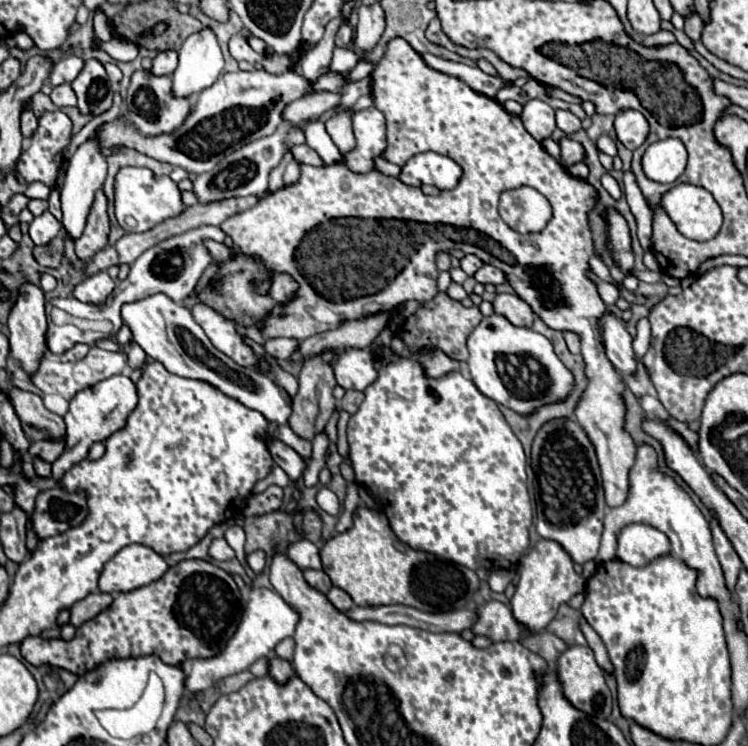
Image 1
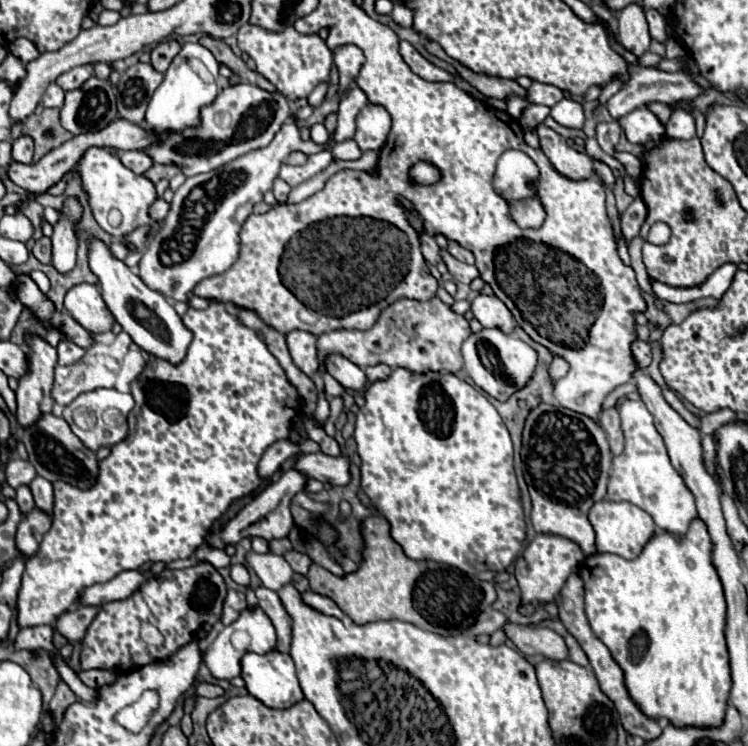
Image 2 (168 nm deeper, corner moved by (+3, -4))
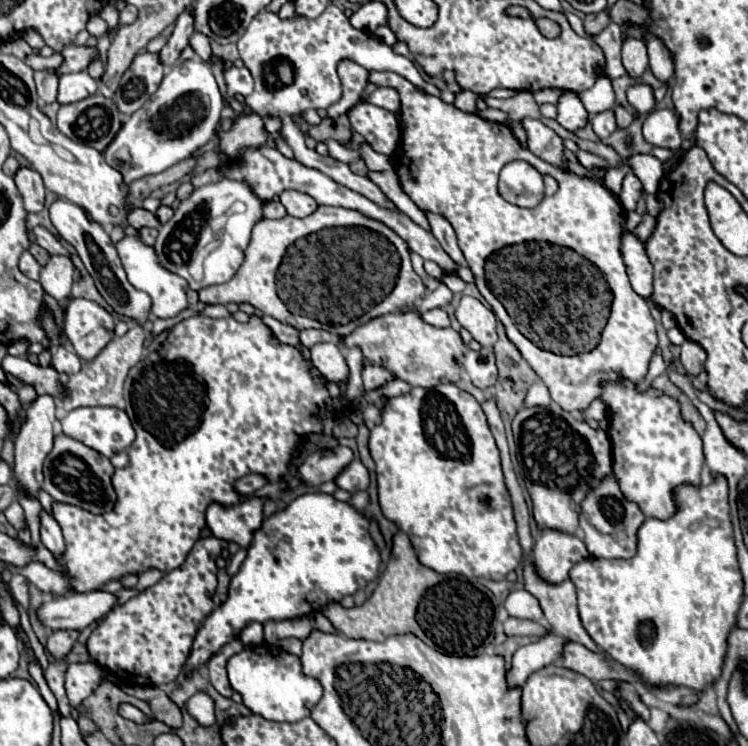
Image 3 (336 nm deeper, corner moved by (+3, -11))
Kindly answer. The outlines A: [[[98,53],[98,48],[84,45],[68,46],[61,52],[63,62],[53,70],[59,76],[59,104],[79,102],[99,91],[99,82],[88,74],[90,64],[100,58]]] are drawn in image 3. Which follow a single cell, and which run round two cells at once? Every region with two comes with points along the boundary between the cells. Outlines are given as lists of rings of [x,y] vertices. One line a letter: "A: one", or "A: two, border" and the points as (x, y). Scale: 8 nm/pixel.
A: two, border (87, 71), (65, 73), (59, 77)

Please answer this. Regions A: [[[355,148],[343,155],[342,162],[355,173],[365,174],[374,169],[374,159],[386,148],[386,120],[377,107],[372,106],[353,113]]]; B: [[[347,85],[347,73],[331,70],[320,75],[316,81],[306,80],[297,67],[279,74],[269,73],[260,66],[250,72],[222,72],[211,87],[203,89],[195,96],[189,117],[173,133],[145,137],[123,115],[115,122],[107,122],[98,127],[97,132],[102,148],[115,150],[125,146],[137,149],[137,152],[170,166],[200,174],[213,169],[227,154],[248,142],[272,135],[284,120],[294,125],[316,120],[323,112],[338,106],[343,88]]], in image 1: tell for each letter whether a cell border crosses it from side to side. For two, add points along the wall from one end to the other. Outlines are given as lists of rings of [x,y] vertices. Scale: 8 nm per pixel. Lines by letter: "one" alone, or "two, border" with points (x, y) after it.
A: one
B: two, border (340, 94), (328, 91), (314, 91), (291, 100), (281, 111), (281, 116), (284, 119)

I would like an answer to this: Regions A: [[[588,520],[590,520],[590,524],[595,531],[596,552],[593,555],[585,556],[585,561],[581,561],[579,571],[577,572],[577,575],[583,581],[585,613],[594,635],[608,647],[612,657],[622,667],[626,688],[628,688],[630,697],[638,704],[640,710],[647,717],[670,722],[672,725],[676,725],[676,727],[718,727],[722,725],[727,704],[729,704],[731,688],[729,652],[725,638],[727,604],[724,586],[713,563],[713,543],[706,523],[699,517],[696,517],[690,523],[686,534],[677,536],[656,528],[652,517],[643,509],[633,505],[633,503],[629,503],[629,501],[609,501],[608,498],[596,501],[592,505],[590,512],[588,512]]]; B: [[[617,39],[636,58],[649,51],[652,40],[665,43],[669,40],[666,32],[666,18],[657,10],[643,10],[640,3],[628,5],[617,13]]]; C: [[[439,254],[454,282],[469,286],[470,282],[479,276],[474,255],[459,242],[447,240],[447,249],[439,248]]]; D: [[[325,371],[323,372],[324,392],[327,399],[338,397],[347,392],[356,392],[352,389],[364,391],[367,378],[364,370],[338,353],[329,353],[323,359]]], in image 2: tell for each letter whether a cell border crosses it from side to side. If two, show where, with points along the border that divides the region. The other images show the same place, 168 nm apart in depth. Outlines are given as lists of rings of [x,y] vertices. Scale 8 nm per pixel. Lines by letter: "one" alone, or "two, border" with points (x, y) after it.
A: two, border (657, 528), (634, 558), (624, 558), (609, 552), (596, 552)
B: two, border (645, 11), (645, 21), (649, 35), (653, 39)
C: two, border (446, 250), (459, 260), (474, 264)
D: two, border (325, 371), (337, 381), (348, 391)

